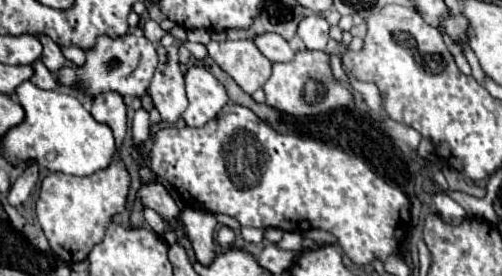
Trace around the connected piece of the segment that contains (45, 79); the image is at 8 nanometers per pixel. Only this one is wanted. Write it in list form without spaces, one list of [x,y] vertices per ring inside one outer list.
[[[36,61],[32,67],[36,69],[36,75],[32,77],[32,81],[34,81],[38,87],[42,87],[42,89],[60,89],[60,87],[62,87],[62,85],[58,83],[58,79],[50,75],[50,71],[44,67],[42,61]]]

